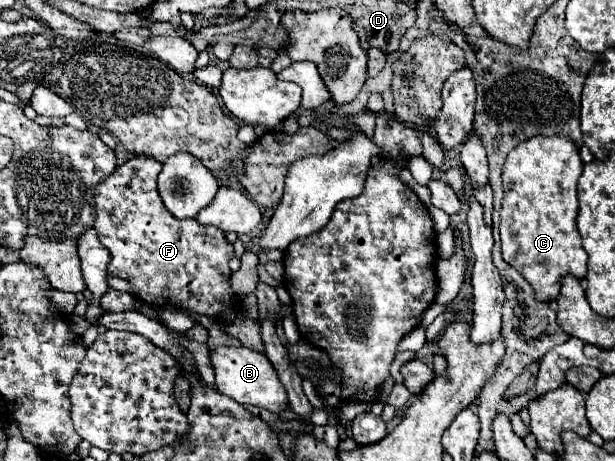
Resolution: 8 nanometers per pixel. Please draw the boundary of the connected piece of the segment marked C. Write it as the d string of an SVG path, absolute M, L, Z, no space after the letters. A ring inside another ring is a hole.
M536 135L512 149L504 163L504 203L500 221L502 257L530 281L536 297L542 301L558 297L560 279L564 275L574 275L578 279L586 277L588 255L576 227L576 185L582 167L584 163L576 143L562 135Z

